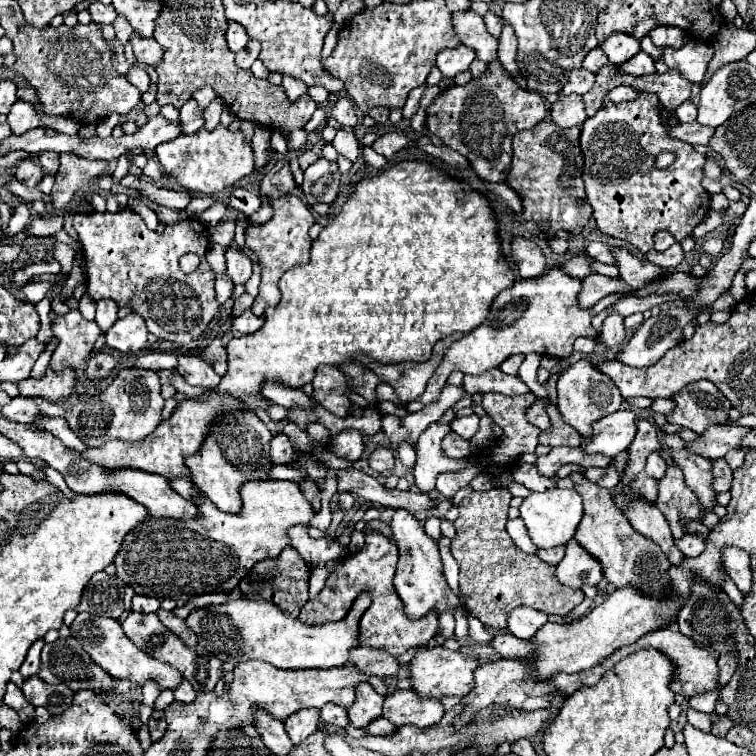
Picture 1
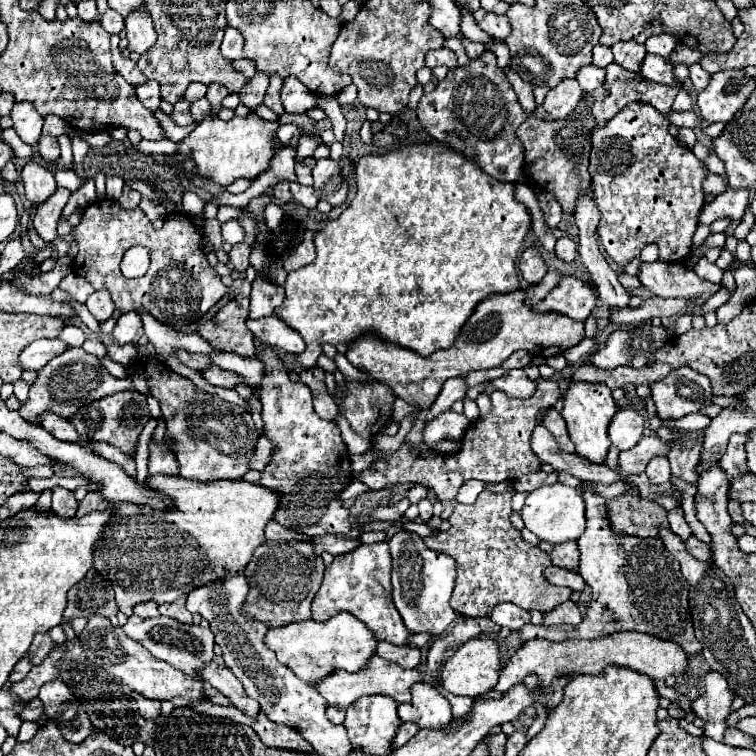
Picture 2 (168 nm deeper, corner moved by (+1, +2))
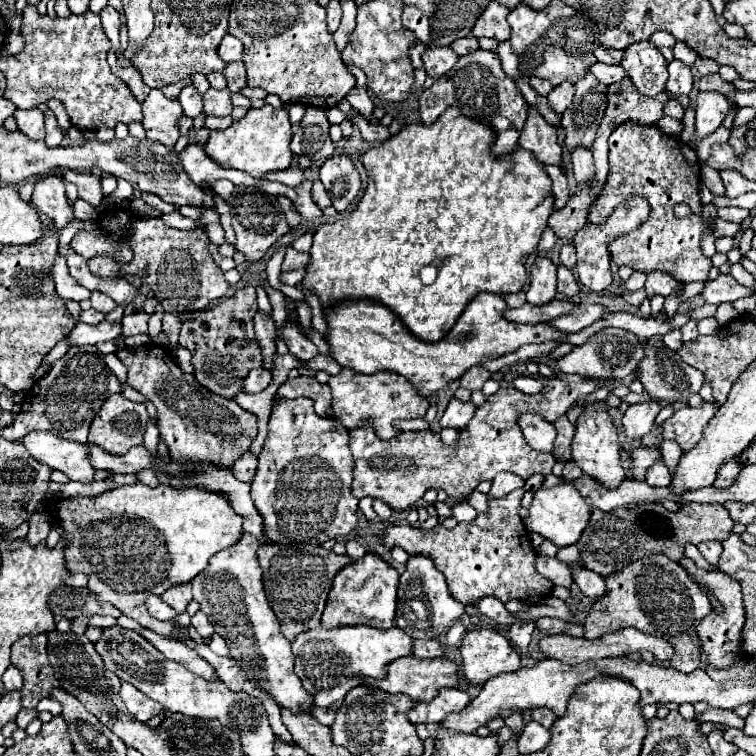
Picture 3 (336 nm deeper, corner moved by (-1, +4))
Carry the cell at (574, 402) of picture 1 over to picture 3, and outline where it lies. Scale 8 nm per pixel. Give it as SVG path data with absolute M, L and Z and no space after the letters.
M593 402L593 404L581 406L581 416L575 424L575 438L571 444L571 458L577 462L577 466L585 474L599 480L607 488L617 488L617 484L625 478L625 470L619 460L621 446L619 446L617 438L619 438L619 434L617 434L615 424L609 418L609 408L605 406L605 402Z

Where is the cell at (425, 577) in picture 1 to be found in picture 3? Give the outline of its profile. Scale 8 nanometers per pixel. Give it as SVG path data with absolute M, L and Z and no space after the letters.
M415 554L409 556L405 570L399 578L399 592L397 592L397 616L395 624L405 628L411 638L439 638L447 628L451 628L465 612L465 606L459 604L449 588L445 574L435 566L429 556Z

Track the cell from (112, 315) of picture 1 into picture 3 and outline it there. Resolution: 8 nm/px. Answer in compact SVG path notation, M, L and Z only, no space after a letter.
M91 292L91 304L93 304L93 308L95 310L99 310L99 312L111 312L111 310L115 310L117 308L117 304L113 304L113 298L109 298L107 294L103 294L103 292Z

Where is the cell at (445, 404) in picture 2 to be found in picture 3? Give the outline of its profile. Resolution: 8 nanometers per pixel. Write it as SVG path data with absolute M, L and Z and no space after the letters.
M477 366L477 368L469 368L469 372L465 372L461 378L459 378L459 384L463 388L469 388L471 392L475 390L481 390L485 380L489 380L489 372L483 368L483 366Z

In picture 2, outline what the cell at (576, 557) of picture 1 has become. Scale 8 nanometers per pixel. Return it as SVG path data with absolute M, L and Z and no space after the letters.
M549 566L549 568L545 570L545 578L547 578L549 582L553 582L555 586L567 586L567 588L577 590L577 592L581 592L581 590L585 588L585 582L583 582L583 578L581 578L577 572L561 570L561 568L557 568L557 566Z

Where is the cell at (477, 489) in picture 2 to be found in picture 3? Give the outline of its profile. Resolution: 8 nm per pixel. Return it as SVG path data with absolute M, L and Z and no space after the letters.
M475 490L475 492L471 492L471 494L469 494L467 504L469 504L469 506L473 506L477 512L485 512L485 510L487 510L487 496L485 496L483 492Z

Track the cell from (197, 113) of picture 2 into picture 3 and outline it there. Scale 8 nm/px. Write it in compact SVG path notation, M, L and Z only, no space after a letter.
M209 88L203 96L203 112L207 116L229 116L233 110L233 104L231 104L231 92L225 88L225 90L215 90L215 88Z

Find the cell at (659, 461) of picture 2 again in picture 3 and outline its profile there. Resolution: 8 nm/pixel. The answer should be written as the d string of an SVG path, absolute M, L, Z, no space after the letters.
M657 460L653 466L649 466L645 480L649 486L669 486L671 484L671 474L665 466L663 460Z

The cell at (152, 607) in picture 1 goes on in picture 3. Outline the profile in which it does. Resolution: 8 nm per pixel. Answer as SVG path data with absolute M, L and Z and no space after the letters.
M149 596L147 602L145 602L145 606L147 606L147 612L149 612L153 618L157 618L157 620L171 620L171 618L177 616L159 596Z

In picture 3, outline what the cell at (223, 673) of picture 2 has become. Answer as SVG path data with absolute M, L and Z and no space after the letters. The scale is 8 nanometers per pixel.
M119 616L119 618L117 618L117 624L119 624L121 628L137 630L141 636L145 636L145 638L147 638L149 642L153 642L153 644L157 642L157 650L163 652L165 658L183 664L187 670L195 672L197 676L201 676L201 678L205 678L205 680L219 680L217 670L215 670L205 658L201 658L193 648L189 648L187 644L177 642L177 640L169 640L169 638L163 638L163 636L155 634L153 630L147 630L147 628L139 626L135 620L131 620L131 618L127 618L127 616Z

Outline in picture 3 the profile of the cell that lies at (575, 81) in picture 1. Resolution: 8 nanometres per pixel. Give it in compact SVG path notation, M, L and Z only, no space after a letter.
M597 62L597 64L593 64L591 74L593 74L599 82L603 82L603 84L615 84L617 80L625 78L627 72L625 72L621 66L609 66L609 64Z

